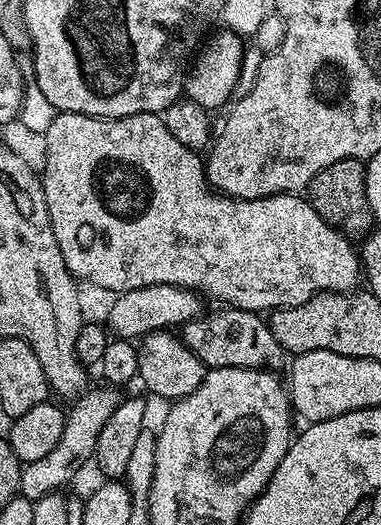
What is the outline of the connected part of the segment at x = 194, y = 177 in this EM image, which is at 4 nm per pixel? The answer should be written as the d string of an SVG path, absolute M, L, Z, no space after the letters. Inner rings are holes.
M56 112L55 118L45 134L47 154L45 167L41 172L45 203L49 207L49 219L53 227L53 235L57 235L57 247L61 247L61 255L65 259L65 267L80 282L88 281L99 289L108 289L111 295L128 293L141 287L154 285L172 285L191 289L204 298L212 297L215 301L223 301L224 306L233 309L247 309L251 313L262 314L263 309L274 311L297 307L319 293L349 293L361 281L361 257L350 245L348 238L333 225L327 224L310 203L306 196L293 193L278 193L272 197L261 199L237 199L224 197L216 193L207 181L205 161L196 150L185 147L173 139L169 127L165 127L162 116L158 113L138 113L128 117L90 117L80 113Z

